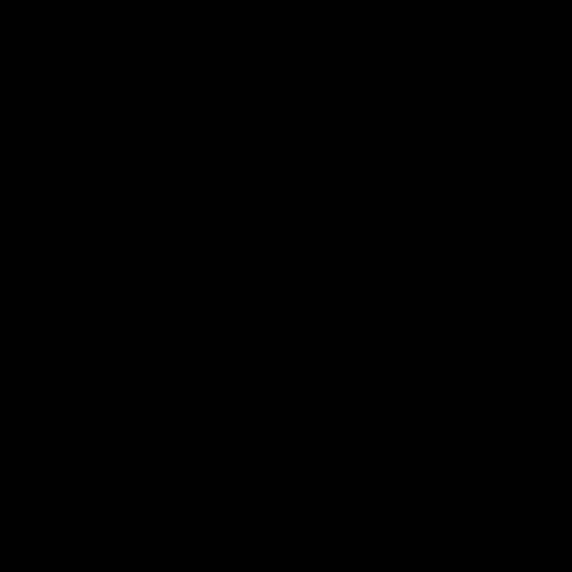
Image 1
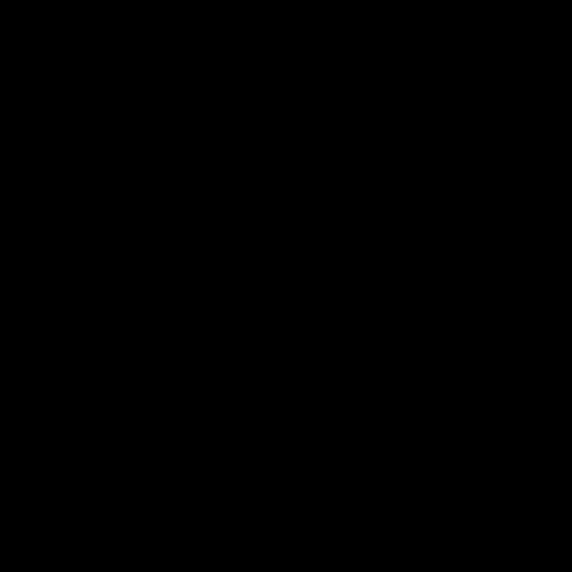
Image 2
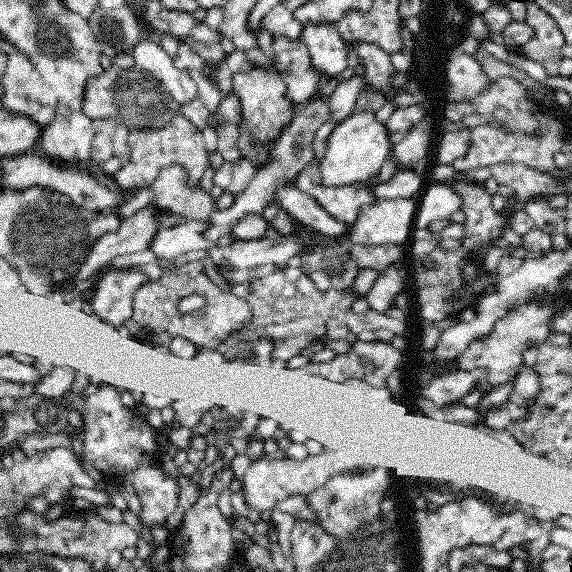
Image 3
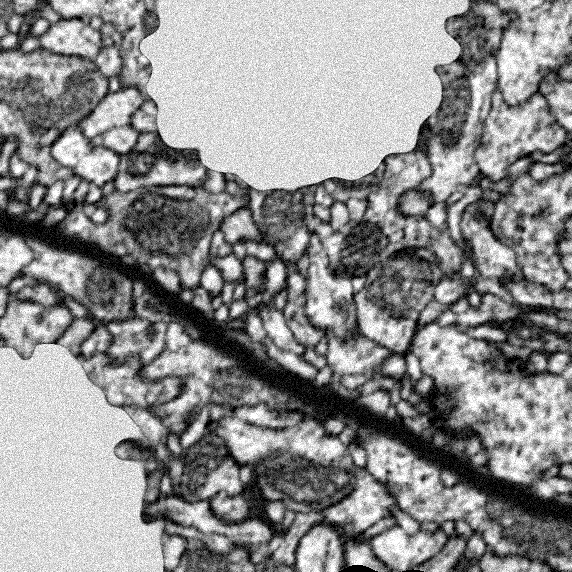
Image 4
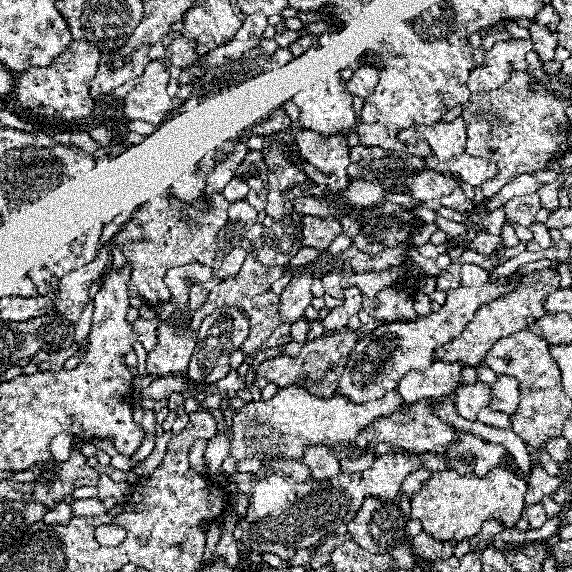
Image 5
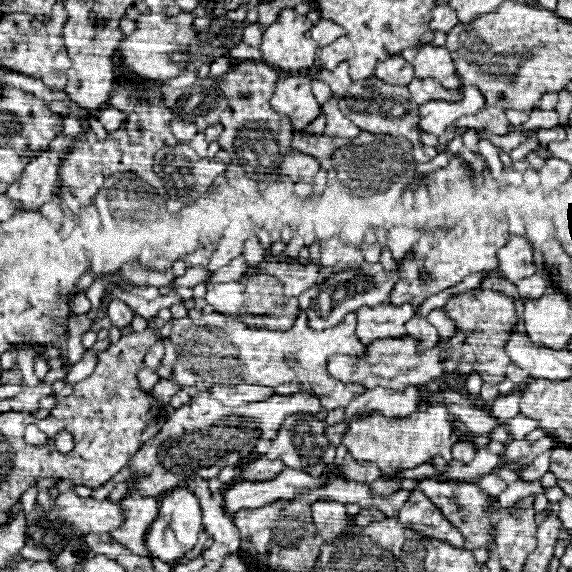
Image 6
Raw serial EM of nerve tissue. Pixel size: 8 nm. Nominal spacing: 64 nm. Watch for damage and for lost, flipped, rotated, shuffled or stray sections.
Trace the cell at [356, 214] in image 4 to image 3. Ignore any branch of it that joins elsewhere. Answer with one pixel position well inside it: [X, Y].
[253, 226]

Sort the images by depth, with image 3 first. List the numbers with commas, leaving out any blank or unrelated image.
3, 5, 6, 4

